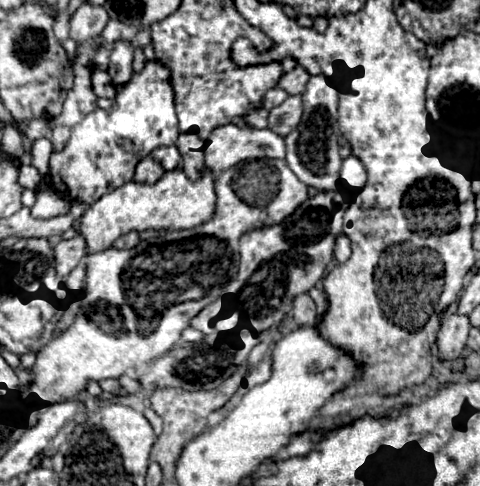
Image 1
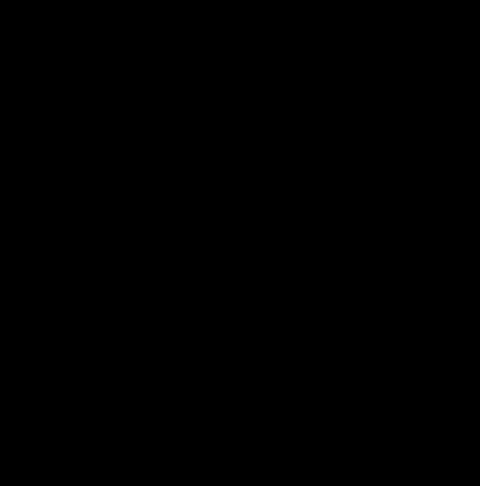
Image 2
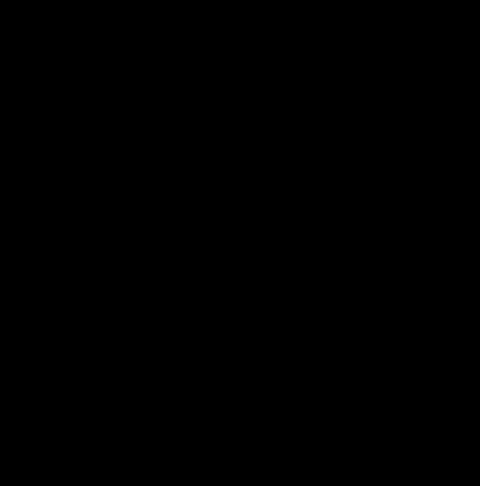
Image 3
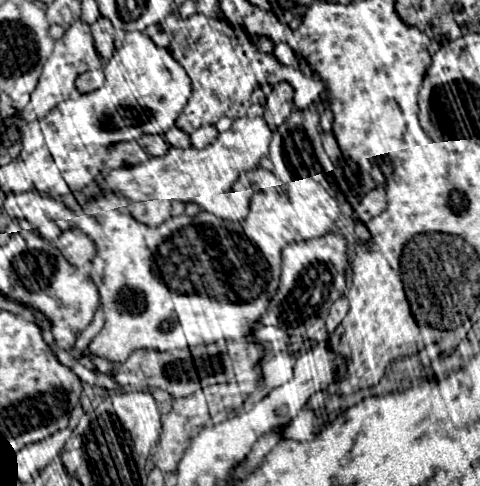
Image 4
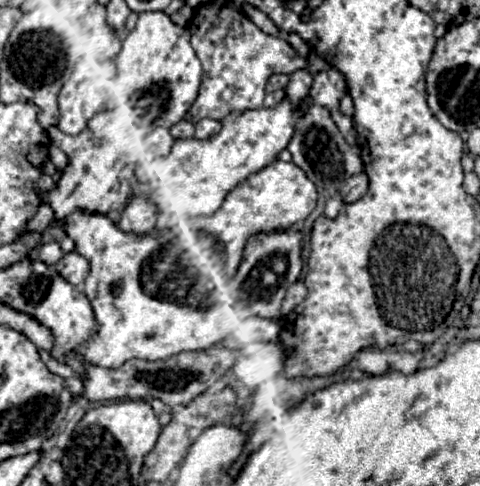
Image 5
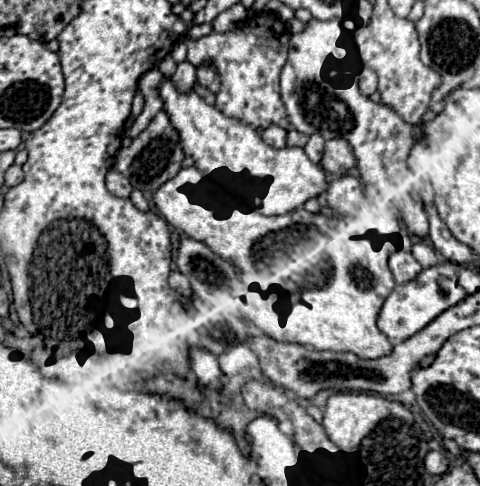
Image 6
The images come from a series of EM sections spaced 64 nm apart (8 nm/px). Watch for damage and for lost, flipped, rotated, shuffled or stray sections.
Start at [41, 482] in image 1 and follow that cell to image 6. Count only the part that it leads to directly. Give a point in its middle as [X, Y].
[436, 464]

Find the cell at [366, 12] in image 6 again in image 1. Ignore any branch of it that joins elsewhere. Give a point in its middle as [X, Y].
[121, 65]

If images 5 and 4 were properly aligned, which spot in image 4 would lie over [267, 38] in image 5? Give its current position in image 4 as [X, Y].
[253, 48]

